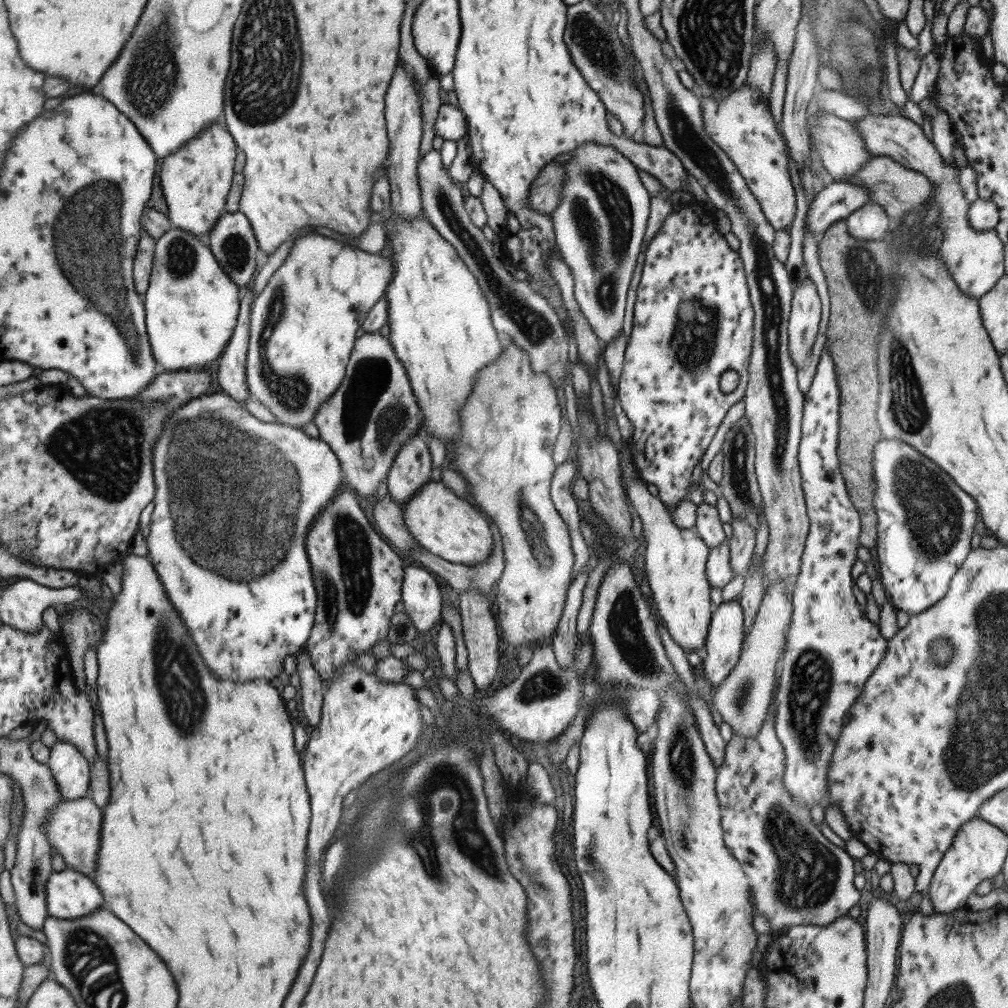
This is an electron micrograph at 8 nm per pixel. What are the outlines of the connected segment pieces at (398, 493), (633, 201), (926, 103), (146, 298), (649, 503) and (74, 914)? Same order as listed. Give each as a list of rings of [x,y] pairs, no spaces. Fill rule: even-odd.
[[[421,435],[409,437],[394,456],[386,474],[386,487],[392,501],[401,508],[407,499],[429,481],[431,459]]]
[[[585,141],[569,151],[569,158],[561,163],[561,167],[565,171],[563,190],[557,206],[550,212],[554,244],[571,271],[573,300],[599,342],[607,346],[621,332],[627,286],[646,230],[650,197],[639,180],[634,164],[623,158],[614,146]]]
[[[930,96],[922,98],[917,103],[917,107],[922,111],[922,114],[924,113],[930,118],[933,147],[939,153],[943,163],[950,164],[953,162],[951,150],[955,134],[947,114],[932,103]]]
[[[171,227],[154,239],[148,287],[142,296],[144,325],[159,371],[205,368],[225,348],[240,303],[240,289],[219,268],[205,241]]]
[[[628,447],[623,449],[623,456],[625,456],[625,460],[620,464],[623,478],[625,479],[626,496],[629,499],[628,504],[635,510],[635,514],[641,522],[644,538],[644,574],[648,582],[647,586],[651,591],[651,600],[653,600],[658,618],[662,621],[662,625],[666,627],[669,637],[687,654],[703,647],[713,611],[712,603],[709,600],[710,584],[707,582],[704,569],[710,548],[705,546],[705,543],[693,530],[675,526],[671,518],[672,511],[668,511],[659,499],[647,491],[647,484],[636,474],[636,470],[629,459]]]
[[[65,868],[51,871],[44,884],[47,915],[57,920],[83,918],[103,906],[102,896],[89,876]]]

